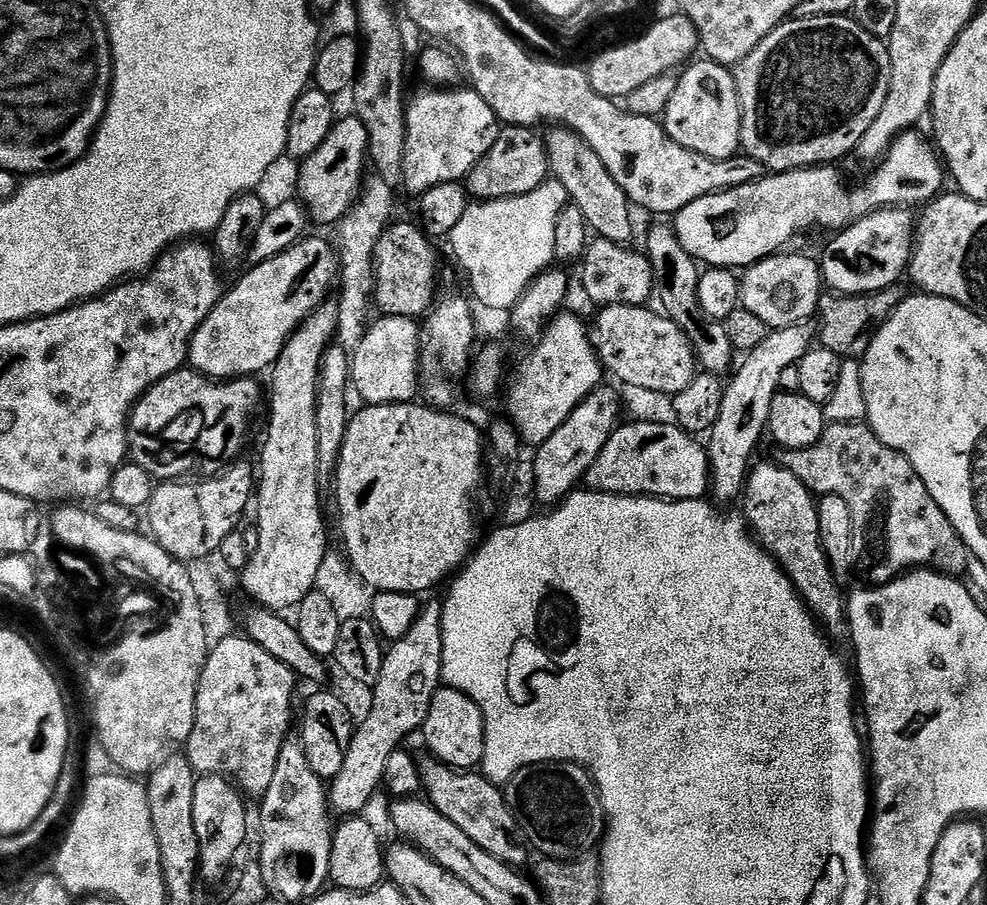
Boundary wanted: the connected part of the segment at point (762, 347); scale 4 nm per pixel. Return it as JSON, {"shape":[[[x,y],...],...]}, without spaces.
{"shape":[[[801,322],[769,331],[764,341],[746,353],[740,369],[731,373],[732,381],[727,381],[724,389],[722,408],[718,410],[718,418],[710,429],[712,444],[707,445],[710,496],[717,505],[725,506],[731,500],[741,499],[750,465],[753,463],[752,455],[755,454],[760,439],[765,439],[766,436],[770,402],[781,387],[780,379],[787,368],[789,371],[813,347],[814,332],[808,327],[807,323]]]}

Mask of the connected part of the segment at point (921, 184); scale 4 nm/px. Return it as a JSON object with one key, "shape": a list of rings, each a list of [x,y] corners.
{"shape":[[[919,131],[901,133],[888,147],[876,168],[860,185],[847,184],[836,166],[795,168],[793,172],[765,174],[759,180],[725,192],[715,192],[687,204],[681,212],[675,213],[674,227],[678,242],[692,255],[693,260],[704,266],[743,270],[767,256],[775,256],[783,244],[788,243],[795,232],[804,232],[817,224],[820,228],[843,230],[858,222],[863,216],[877,212],[879,208],[908,208],[912,204],[927,205],[941,195],[940,188],[946,181],[946,168],[937,149],[919,136]]]}

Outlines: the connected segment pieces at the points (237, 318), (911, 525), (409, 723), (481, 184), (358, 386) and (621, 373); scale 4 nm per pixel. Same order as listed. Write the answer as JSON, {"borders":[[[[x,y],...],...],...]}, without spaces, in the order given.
{"borders":[[[[300,240],[288,251],[261,260],[251,265],[253,268],[220,297],[210,314],[198,326],[198,330],[188,343],[187,363],[193,372],[198,372],[209,380],[239,380],[252,378],[263,370],[271,369],[280,356],[288,337],[300,327],[301,321],[325,303],[324,298],[336,280],[336,256],[324,240]]],[[[867,423],[828,424],[816,444],[805,448],[789,448],[779,453],[779,463],[798,478],[817,497],[837,495],[850,508],[852,519],[852,555],[855,567],[872,586],[889,584],[909,570],[931,570],[943,576],[963,577],[968,571],[970,553],[954,530],[950,518],[942,514],[942,506],[930,498],[930,490],[898,450],[879,440]]],[[[439,603],[421,607],[419,616],[402,638],[387,645],[382,670],[371,689],[372,709],[364,721],[355,725],[352,741],[344,755],[342,768],[332,777],[327,789],[328,803],[333,813],[341,812],[347,818],[365,810],[372,795],[384,783],[386,761],[401,747],[412,731],[423,729],[424,719],[430,710],[432,695],[441,687],[442,622]]],[[[504,126],[496,136],[494,146],[475,166],[469,170],[468,175],[464,177],[462,184],[466,192],[473,201],[481,200],[501,200],[511,196],[521,196],[530,190],[534,190],[539,184],[543,184],[549,179],[548,171],[548,152],[544,149],[544,141],[541,133],[528,126]]],[[[381,315],[367,325],[365,337],[356,352],[351,353],[352,370],[350,384],[365,405],[374,404],[407,404],[417,395],[418,377],[420,374],[420,324],[411,316]]],[[[609,304],[601,307],[596,321],[590,324],[592,349],[596,351],[603,371],[608,372],[616,380],[629,384],[632,388],[641,388],[644,392],[661,392],[665,398],[671,398],[690,384],[698,374],[696,355],[688,339],[674,322],[659,311],[651,312],[648,306],[618,306]]]]}

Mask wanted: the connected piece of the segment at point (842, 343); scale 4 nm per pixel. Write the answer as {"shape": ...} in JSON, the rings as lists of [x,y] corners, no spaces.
{"shape":[[[893,286],[886,290],[878,290],[870,294],[858,294],[857,296],[821,295],[818,309],[818,321],[820,320],[820,332],[818,328],[819,347],[834,350],[834,354],[838,354],[842,358],[863,357],[877,330],[886,322],[888,315],[903,302],[906,292],[905,289],[902,289],[903,287]]]}

